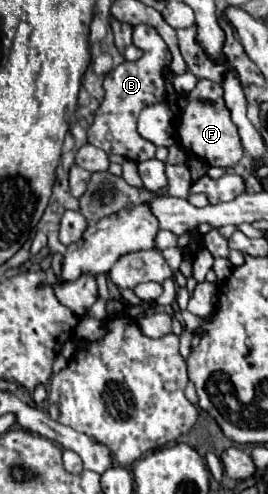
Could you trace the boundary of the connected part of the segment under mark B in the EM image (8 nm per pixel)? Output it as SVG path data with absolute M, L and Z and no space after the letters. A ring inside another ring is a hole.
M138 24L134 26L134 46L138 46L144 56L136 62L122 62L114 70L110 70L104 78L104 100L94 114L94 122L88 128L88 142L102 148L106 154L120 154L134 162L144 162L154 158L156 146L144 140L136 130L136 120L142 108L150 104L164 102L166 90L162 74L170 64L170 52L156 28Z

